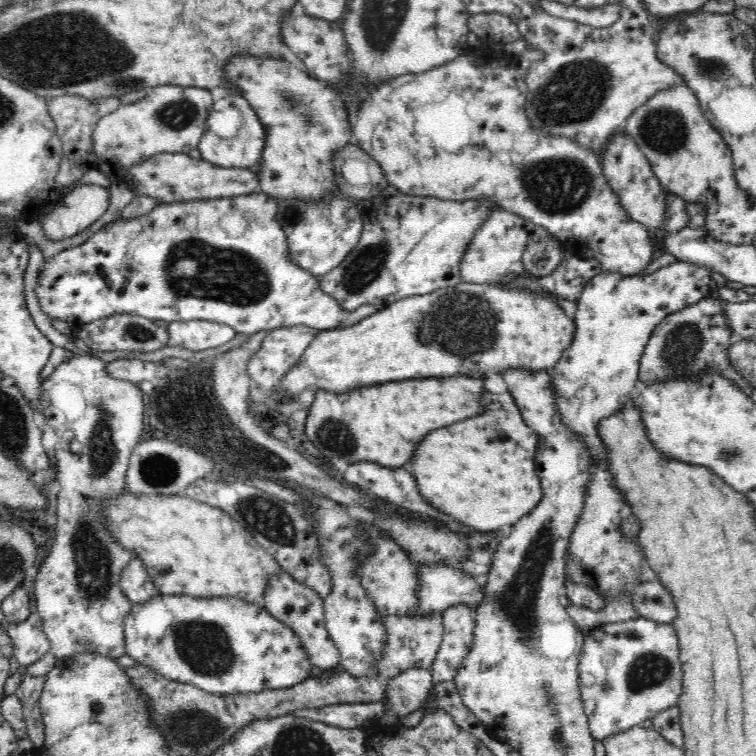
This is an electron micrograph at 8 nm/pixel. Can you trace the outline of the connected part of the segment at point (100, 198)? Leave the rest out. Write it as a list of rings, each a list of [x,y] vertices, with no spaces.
[[[80,184],[62,196],[49,216],[39,219],[46,238],[72,238],[97,222],[109,208],[110,193],[98,184]]]

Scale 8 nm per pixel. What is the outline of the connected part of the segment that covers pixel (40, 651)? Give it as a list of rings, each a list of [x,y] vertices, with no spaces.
[[[30,613],[24,622],[5,623],[5,629],[12,641],[15,664],[34,664],[50,651],[50,641],[38,613]]]

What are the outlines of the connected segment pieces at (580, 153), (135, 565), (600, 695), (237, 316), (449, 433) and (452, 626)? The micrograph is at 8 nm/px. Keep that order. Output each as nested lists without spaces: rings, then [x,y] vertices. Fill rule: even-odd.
[[[462,54],[450,62],[444,63],[442,66],[434,67],[432,70],[412,74],[408,73],[397,77],[389,78],[384,81],[378,81],[373,87],[367,90],[367,93],[360,93],[356,115],[353,127],[353,142],[363,148],[378,164],[384,169],[384,175],[388,179],[388,184],[394,186],[400,192],[409,194],[410,196],[436,197],[449,201],[467,201],[470,199],[488,199],[491,206],[497,209],[506,210],[518,217],[524,218],[534,225],[538,224],[549,232],[562,244],[569,245],[569,250],[574,255],[580,255],[586,258],[596,258],[600,262],[600,269],[607,272],[618,273],[622,277],[642,277],[648,264],[652,262],[652,254],[654,252],[652,242],[650,242],[650,234],[648,228],[640,223],[636,223],[622,208],[617,194],[610,188],[603,175],[603,166],[600,162],[599,155],[594,150],[588,150],[580,146],[577,142],[570,140],[566,136],[552,136],[552,140],[558,146],[558,154],[554,148],[536,148],[534,152],[528,154],[518,154],[514,150],[514,140],[518,134],[524,134],[530,130],[530,123],[526,114],[525,102],[527,99],[528,89],[525,81],[524,73],[520,68],[512,68],[502,61],[500,58],[492,56],[492,64],[476,62],[470,54]]]
[[[136,553],[132,554],[130,562],[128,561],[121,572],[119,588],[133,605],[138,604],[138,606],[159,594],[142,559]]]
[[[638,617],[600,625],[585,635],[579,653],[578,684],[589,730],[603,741],[677,705],[683,691],[679,640],[671,624]]]
[[[260,190],[236,197],[194,199],[161,203],[142,217],[122,219],[99,230],[82,246],[58,252],[40,269],[35,288],[42,312],[50,319],[90,324],[114,314],[135,314],[168,324],[174,321],[210,321],[231,326],[240,334],[308,326],[317,331],[340,327],[344,309],[320,289],[320,278],[290,262],[288,238],[278,222],[279,202]],[[230,210],[244,212],[248,228],[240,238],[224,238],[220,218]],[[136,240],[136,256],[128,256],[128,246]]]
[[[484,391],[480,397],[482,414],[454,422],[446,428],[426,434],[418,444],[414,458],[410,460],[412,474],[416,478],[422,498],[440,512],[454,516],[458,522],[482,532],[497,530],[506,524],[516,524],[526,516],[542,498],[542,486],[534,468],[534,454],[538,450],[538,434],[524,424],[523,416],[509,392],[490,394]]]
[[[456,604],[442,611],[443,641],[431,666],[434,682],[454,680],[474,642],[476,609]]]

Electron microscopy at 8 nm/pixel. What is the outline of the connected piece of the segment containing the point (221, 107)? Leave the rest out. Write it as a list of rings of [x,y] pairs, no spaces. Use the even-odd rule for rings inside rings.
[[[229,93],[214,102],[206,124],[204,136],[198,144],[202,159],[212,165],[231,169],[255,169],[258,166],[264,150],[266,131],[256,111],[245,98]]]

